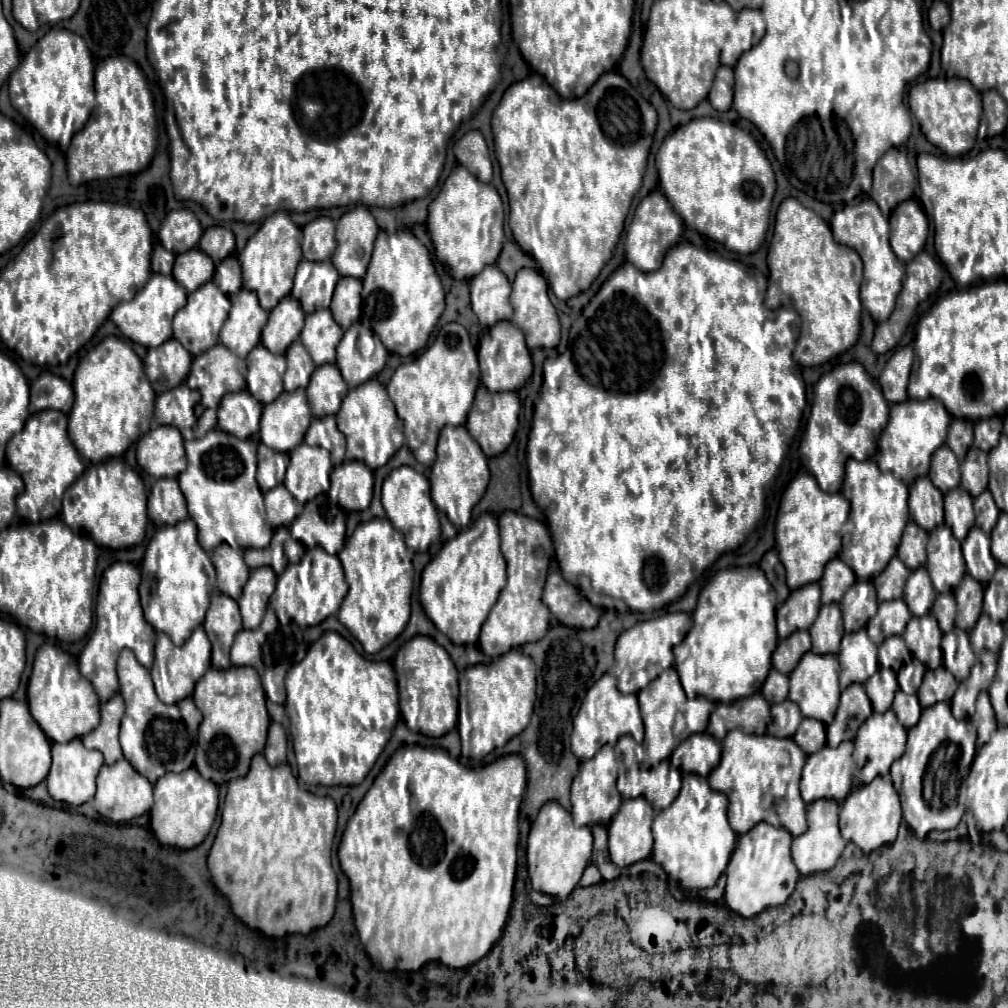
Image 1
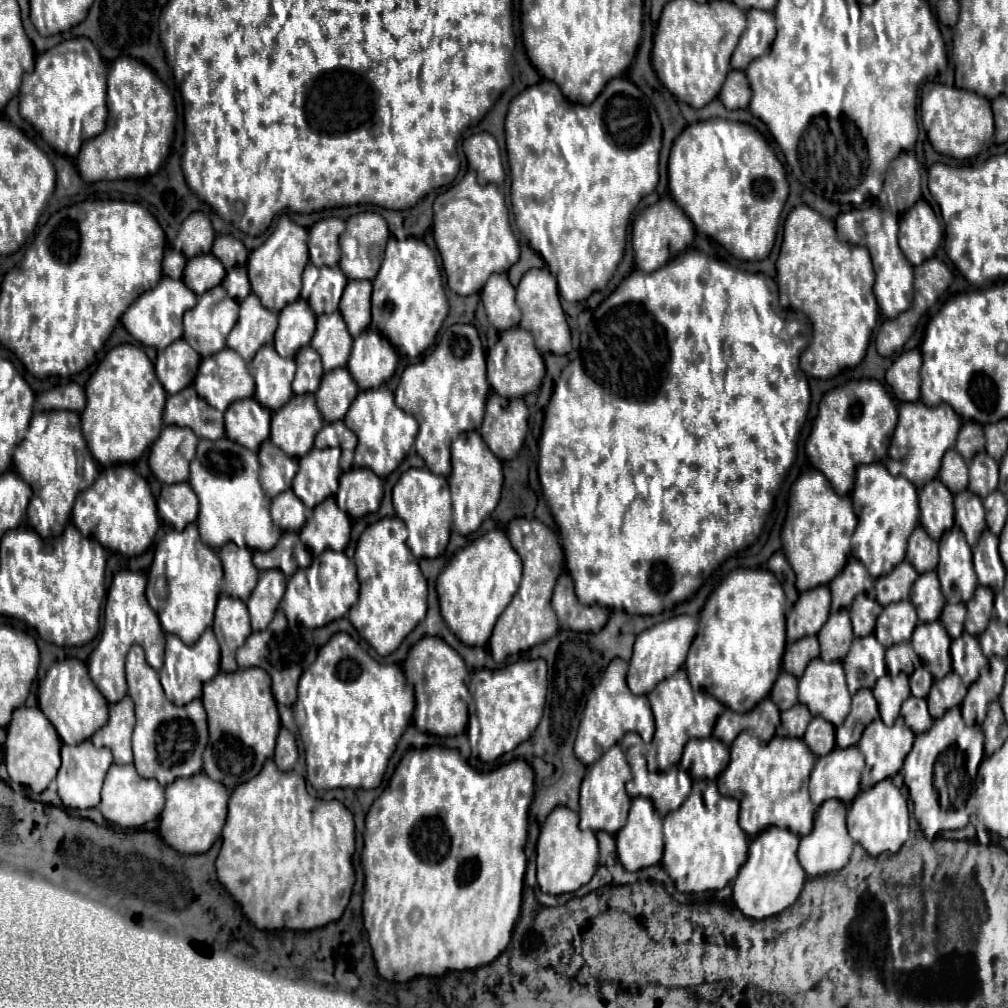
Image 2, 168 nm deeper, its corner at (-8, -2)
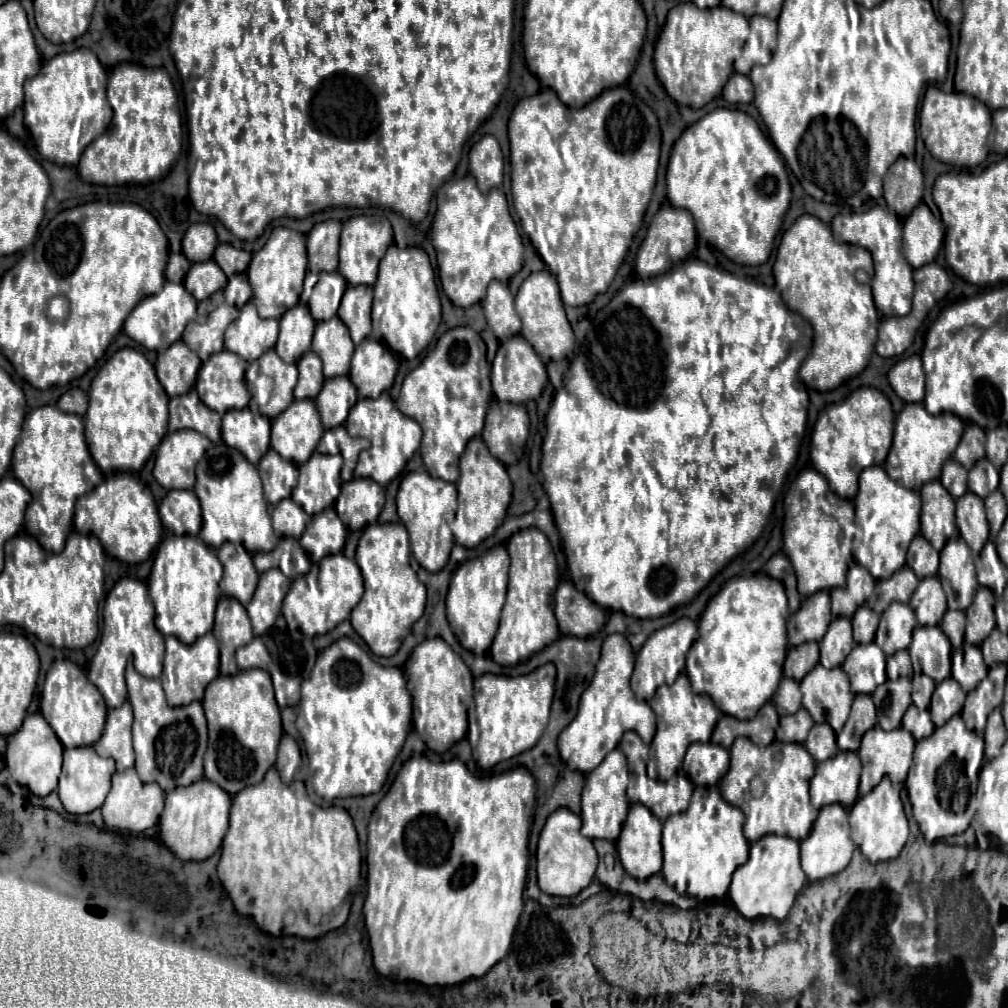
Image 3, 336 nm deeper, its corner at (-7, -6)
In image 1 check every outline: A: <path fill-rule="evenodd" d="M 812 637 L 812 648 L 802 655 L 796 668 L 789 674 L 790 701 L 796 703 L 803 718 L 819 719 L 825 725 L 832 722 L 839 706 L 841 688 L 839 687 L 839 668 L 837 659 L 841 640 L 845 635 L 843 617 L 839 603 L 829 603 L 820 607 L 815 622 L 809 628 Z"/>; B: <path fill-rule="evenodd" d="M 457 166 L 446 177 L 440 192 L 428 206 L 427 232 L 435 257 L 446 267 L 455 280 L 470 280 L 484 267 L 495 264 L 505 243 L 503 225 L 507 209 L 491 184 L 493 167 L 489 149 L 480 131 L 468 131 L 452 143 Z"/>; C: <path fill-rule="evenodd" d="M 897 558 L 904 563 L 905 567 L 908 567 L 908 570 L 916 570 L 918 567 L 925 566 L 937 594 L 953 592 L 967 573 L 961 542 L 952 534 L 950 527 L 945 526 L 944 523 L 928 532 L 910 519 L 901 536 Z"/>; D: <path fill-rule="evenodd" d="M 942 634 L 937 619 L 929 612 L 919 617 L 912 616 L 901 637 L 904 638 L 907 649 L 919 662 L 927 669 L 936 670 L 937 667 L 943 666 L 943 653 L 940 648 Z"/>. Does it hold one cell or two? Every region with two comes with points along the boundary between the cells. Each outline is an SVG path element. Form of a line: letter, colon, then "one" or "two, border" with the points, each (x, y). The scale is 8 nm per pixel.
A: two, border (811, 649), (813, 652), (831, 653), (836, 656)
B: two, border (457, 164), (462, 164), (482, 181), (490, 183)
C: two, border (929, 532), (926, 549), (925, 565)
D: one

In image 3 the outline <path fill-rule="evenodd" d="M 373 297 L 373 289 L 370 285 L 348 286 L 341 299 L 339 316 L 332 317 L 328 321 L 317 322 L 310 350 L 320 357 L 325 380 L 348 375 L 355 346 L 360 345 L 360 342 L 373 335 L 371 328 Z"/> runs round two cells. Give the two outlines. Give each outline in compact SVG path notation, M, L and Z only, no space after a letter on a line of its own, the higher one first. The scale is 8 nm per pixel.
M370 285L348 286L339 306L339 318L347 326L354 346L373 335L371 306L373 289Z
M339 316L317 322L310 350L320 357L325 380L348 375L354 349L347 326Z

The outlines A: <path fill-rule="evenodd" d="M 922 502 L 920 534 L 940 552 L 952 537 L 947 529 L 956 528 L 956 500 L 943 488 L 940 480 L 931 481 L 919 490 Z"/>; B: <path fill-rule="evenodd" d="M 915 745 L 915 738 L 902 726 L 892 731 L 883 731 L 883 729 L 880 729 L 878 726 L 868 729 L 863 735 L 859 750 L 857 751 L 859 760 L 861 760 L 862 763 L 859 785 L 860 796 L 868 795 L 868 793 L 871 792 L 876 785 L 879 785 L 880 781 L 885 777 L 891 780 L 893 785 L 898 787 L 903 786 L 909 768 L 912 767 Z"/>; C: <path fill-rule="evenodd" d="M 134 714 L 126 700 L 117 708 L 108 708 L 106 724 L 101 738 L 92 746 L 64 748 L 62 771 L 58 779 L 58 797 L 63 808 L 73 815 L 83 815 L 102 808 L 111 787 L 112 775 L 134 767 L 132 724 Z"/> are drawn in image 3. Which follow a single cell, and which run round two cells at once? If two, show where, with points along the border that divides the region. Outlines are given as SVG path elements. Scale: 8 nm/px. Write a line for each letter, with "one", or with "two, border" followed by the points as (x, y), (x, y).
A: one
B: one
C: two, border (92, 745), (101, 756), (109, 756), (114, 761), (116, 771)

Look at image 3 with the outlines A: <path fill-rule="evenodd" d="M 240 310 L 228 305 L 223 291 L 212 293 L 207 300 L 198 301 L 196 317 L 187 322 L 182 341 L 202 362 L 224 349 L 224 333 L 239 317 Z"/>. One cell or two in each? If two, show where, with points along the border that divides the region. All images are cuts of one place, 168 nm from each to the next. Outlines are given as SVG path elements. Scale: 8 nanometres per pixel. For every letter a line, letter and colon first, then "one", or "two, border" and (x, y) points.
A: one

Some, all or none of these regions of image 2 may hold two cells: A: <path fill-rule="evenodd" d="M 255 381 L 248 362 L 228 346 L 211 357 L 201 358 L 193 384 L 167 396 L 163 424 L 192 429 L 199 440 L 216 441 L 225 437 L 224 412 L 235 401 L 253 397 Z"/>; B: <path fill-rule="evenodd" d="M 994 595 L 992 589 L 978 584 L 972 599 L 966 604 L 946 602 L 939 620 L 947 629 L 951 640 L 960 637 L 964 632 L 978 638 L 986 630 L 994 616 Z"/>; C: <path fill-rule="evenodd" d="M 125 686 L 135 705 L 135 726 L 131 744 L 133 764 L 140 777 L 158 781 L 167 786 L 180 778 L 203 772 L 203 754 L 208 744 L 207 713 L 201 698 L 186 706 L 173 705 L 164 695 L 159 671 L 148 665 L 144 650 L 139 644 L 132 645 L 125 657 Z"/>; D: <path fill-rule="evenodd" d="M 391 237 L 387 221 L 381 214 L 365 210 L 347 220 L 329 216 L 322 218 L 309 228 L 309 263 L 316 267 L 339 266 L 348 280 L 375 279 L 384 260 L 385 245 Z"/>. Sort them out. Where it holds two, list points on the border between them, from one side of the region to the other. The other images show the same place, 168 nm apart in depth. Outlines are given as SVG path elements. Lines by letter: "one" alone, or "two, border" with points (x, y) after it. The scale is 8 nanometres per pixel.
A: two, border (193, 384), (192, 386), (200, 396), (223, 412)
B: two, border (965, 604), (966, 616), (963, 622), (963, 629), (965, 631)
C: one
D: two, border (345, 220), (344, 230), (338, 239), (340, 248), (339, 265)

